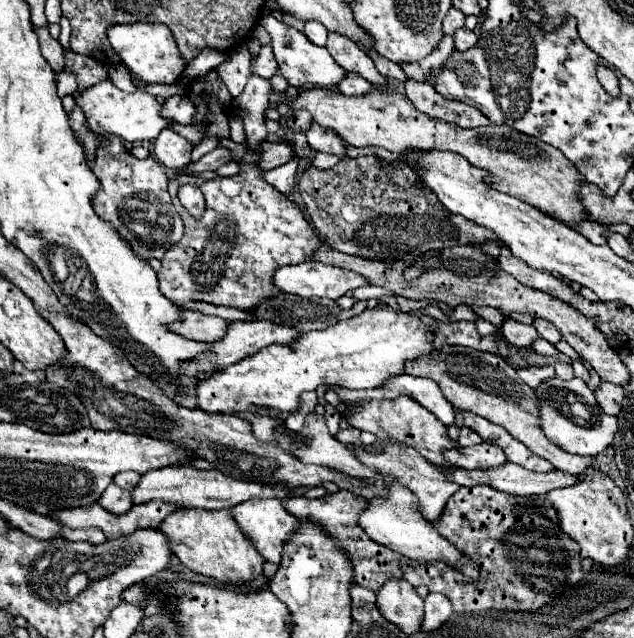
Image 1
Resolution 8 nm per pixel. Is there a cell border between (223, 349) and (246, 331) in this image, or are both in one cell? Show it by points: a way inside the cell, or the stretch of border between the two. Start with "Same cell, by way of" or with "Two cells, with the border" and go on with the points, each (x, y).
Same cell, by way of (234, 340)

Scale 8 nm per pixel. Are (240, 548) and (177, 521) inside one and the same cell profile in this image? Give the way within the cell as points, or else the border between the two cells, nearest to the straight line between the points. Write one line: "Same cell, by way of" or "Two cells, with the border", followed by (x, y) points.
Same cell, by way of (235, 556), (224, 553), (195, 536)

